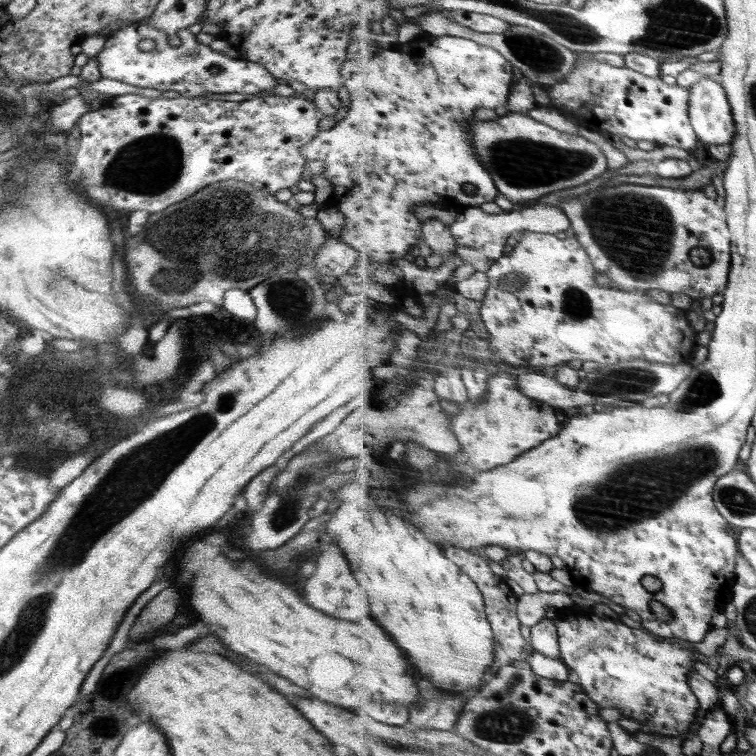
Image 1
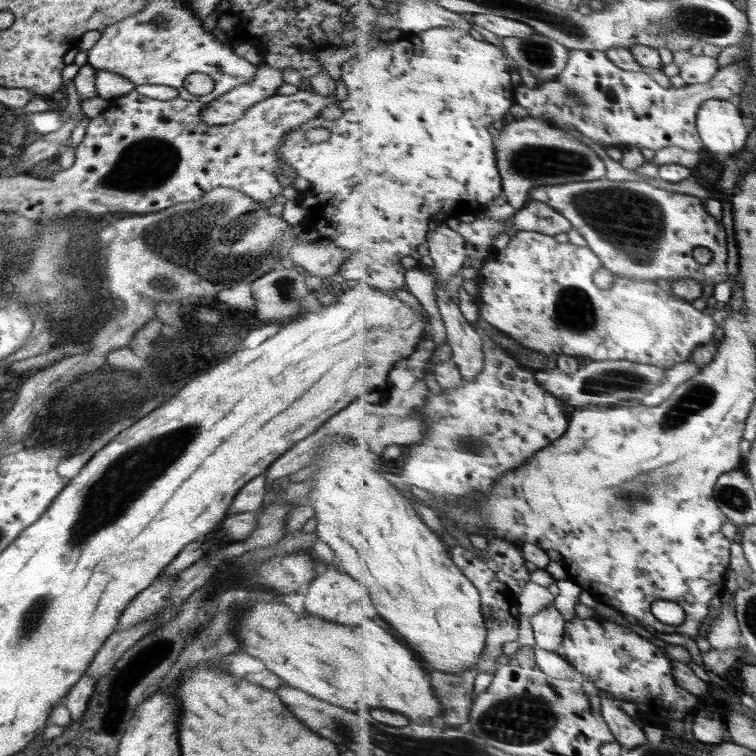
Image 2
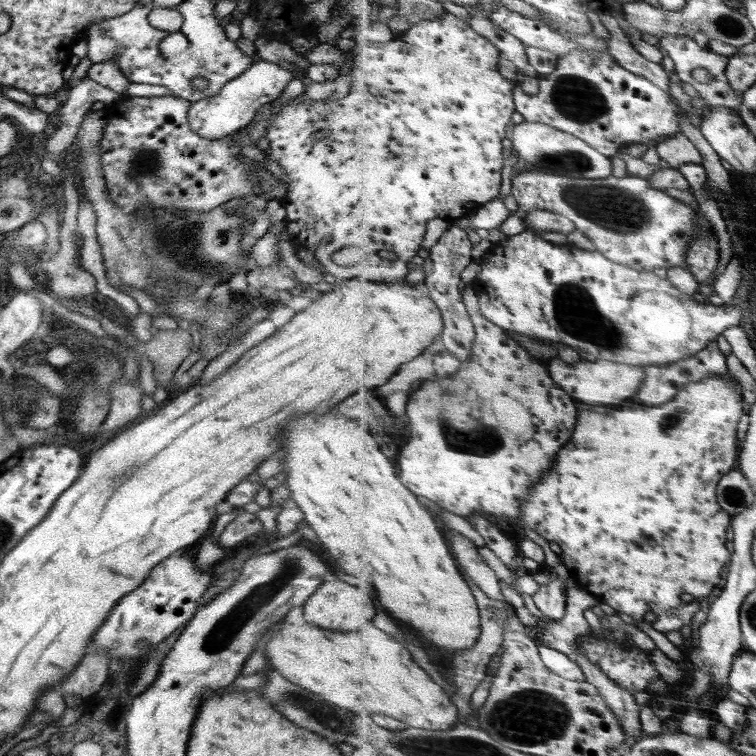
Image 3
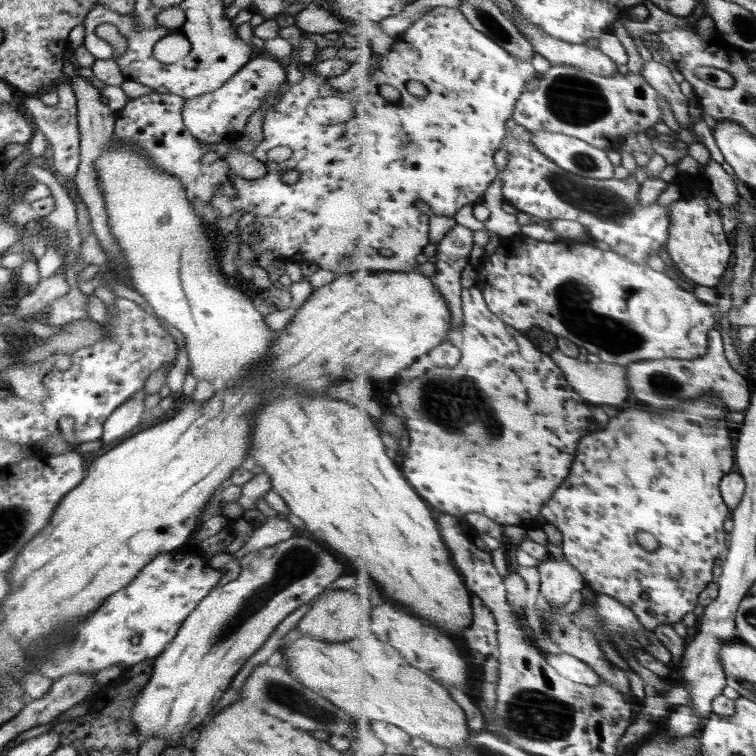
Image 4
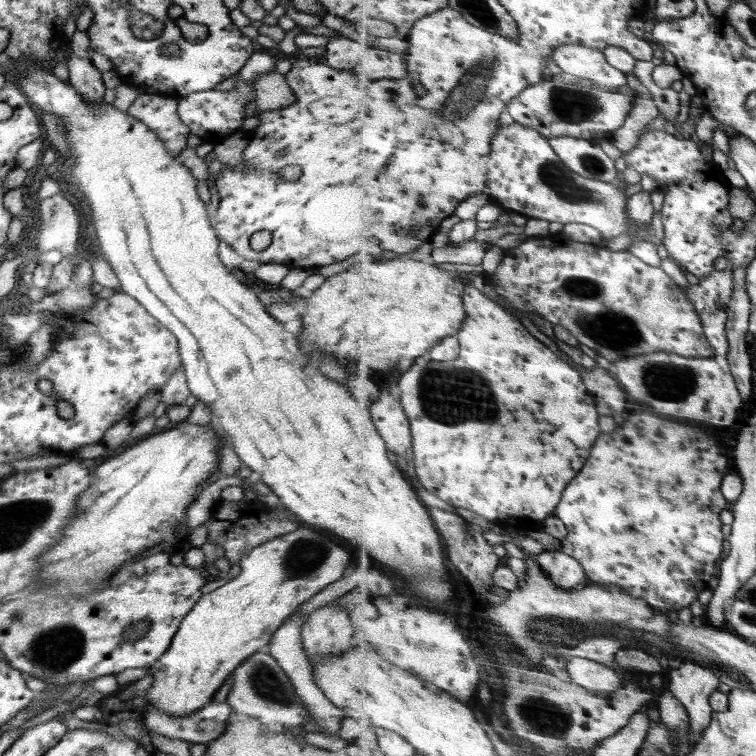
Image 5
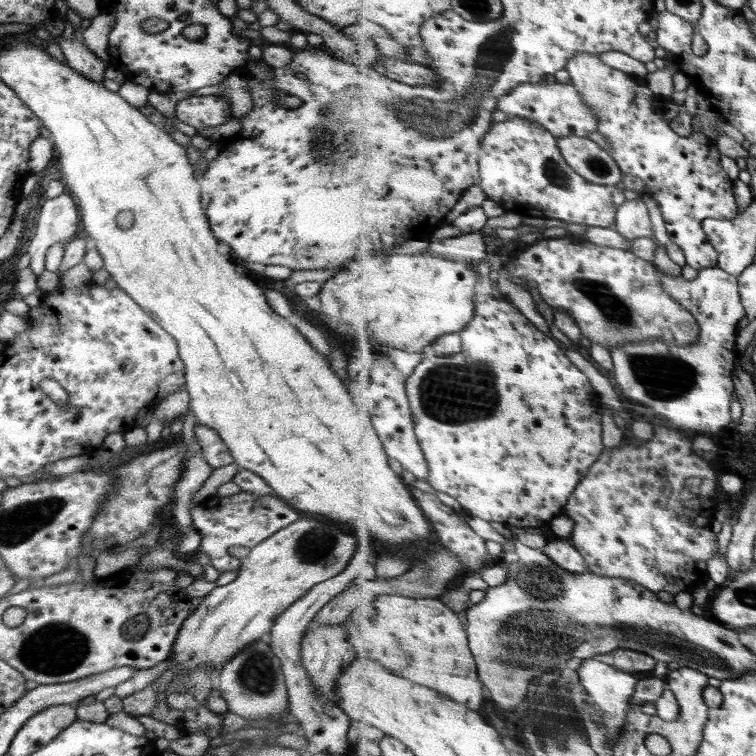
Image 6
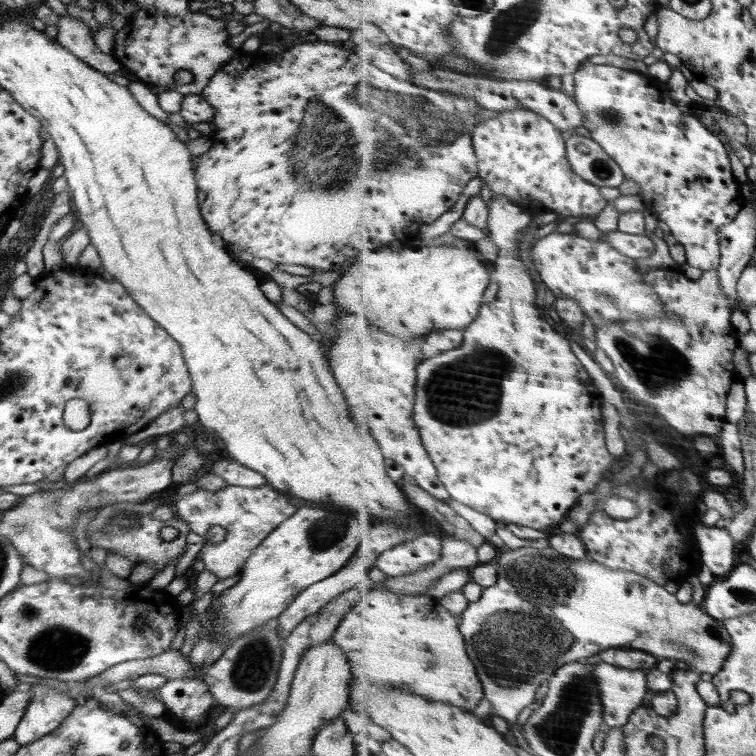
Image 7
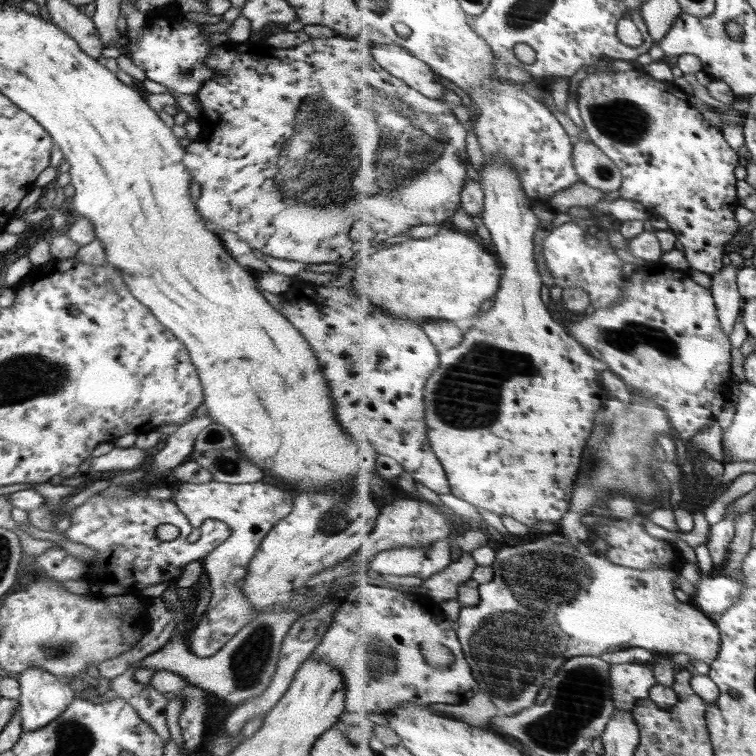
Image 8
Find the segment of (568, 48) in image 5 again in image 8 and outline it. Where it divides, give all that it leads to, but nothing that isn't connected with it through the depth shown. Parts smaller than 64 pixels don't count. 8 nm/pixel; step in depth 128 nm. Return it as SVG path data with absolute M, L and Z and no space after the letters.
M638 66L631 71L599 68L580 82L578 102L591 140L616 161L625 176L622 196L642 202L654 216L667 220L685 247L692 268L710 276L719 273L727 265L728 251L741 228L736 210L742 202L736 178L740 156L724 136L724 120L716 107L679 89L674 81L658 80Z

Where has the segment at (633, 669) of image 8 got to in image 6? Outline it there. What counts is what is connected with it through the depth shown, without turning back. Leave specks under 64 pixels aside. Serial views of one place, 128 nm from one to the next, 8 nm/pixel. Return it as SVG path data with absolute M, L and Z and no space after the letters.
M584 659L577 671L580 673L581 684L585 686L590 694L590 699L604 709L605 725L607 726L610 739L618 740L618 736L622 734L625 724L629 721L629 712L632 710L631 700L636 694L640 680L634 672L623 670L595 659Z

